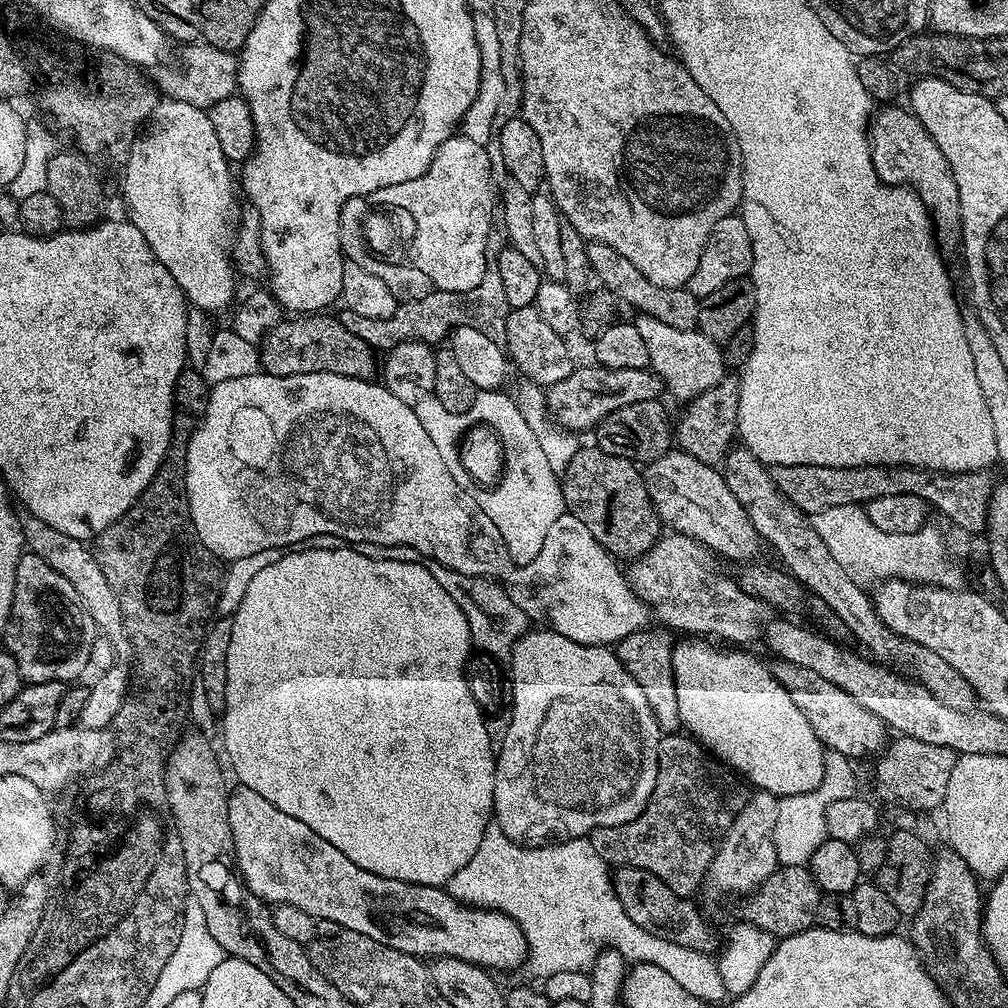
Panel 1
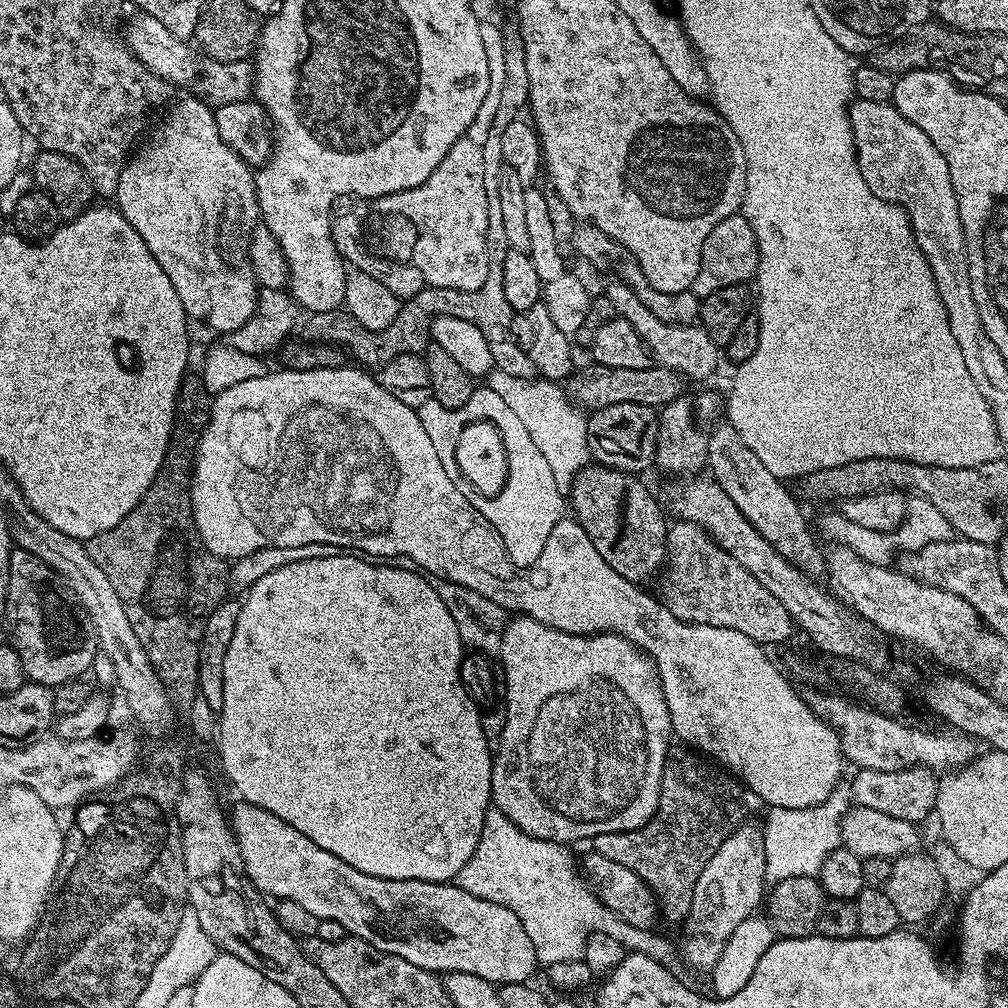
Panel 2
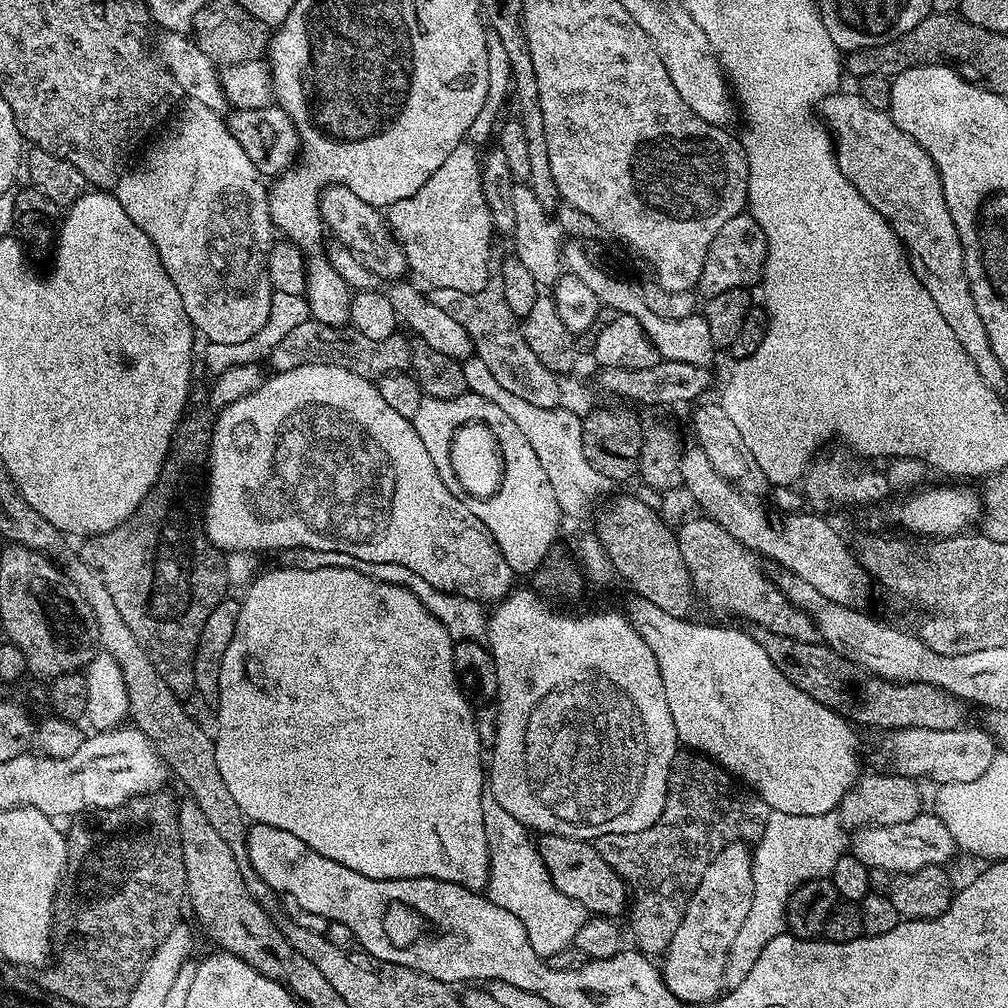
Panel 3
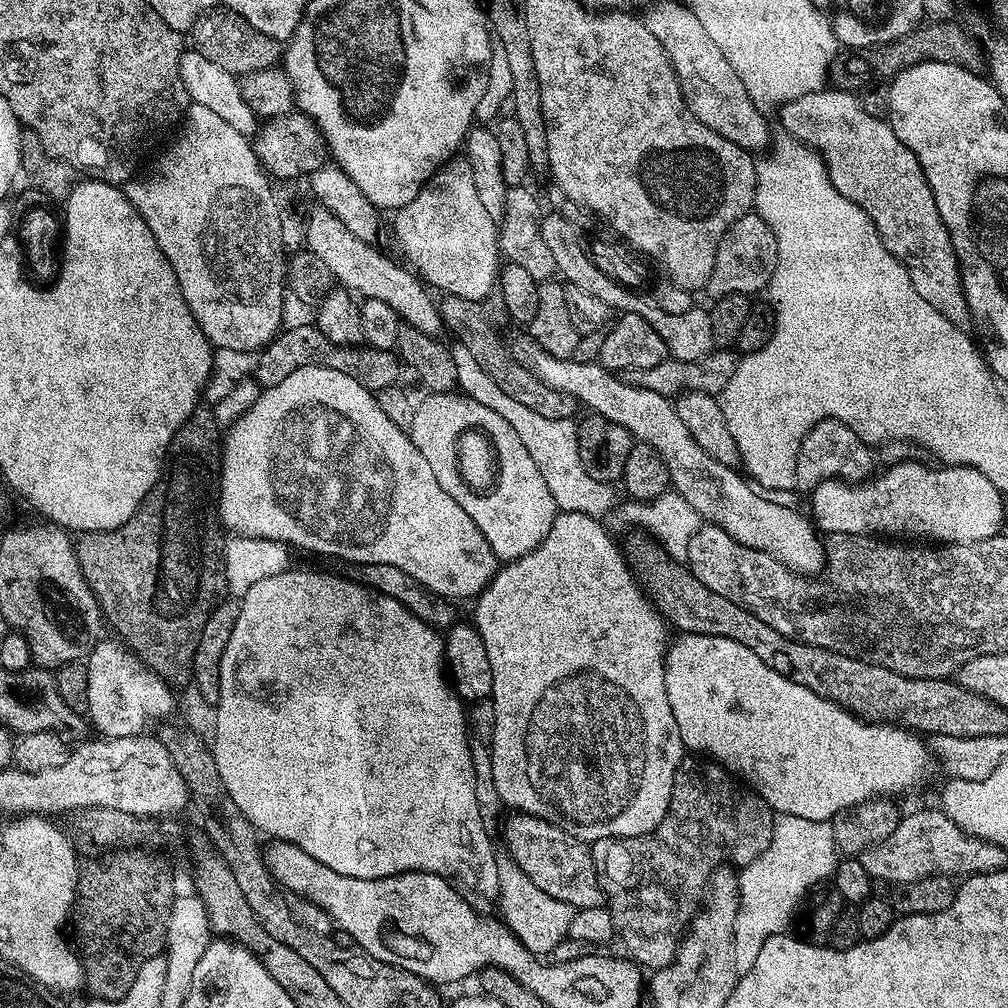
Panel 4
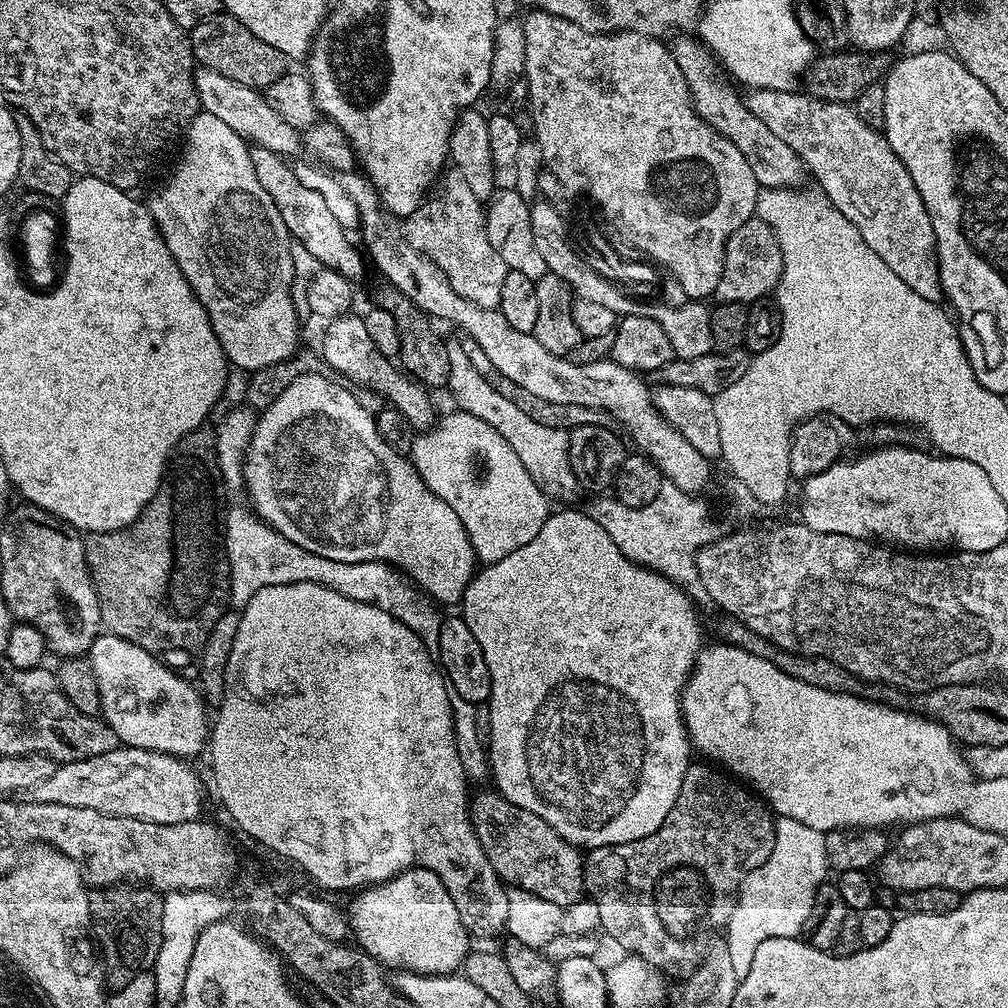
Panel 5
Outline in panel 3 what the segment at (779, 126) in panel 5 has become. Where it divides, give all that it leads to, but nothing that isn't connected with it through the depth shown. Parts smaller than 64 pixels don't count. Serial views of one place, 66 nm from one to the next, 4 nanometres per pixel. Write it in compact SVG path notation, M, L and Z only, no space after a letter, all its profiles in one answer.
M837 90L824 99L819 105L818 112L826 125L836 150L836 161L842 174L866 198L866 202L874 205L874 210L882 218L892 223L892 229L899 238L903 251L907 252L908 259L912 262L912 269L922 282L926 294L934 298L934 306L946 318L946 326L950 326L950 334L966 350L966 354L982 374L982 378L994 389L1003 389L1006 370L1002 362L998 362L998 354L990 346L990 338L986 334L986 326L982 326L982 318L978 314L978 306L974 306L974 294L970 290L970 282L964 265L964 247L958 238L958 230L954 226L954 218L950 218L950 210L946 206L946 198L942 190L942 182L930 154L910 138L908 132L904 132L896 125L887 111L872 109L855 91L844 92Z

